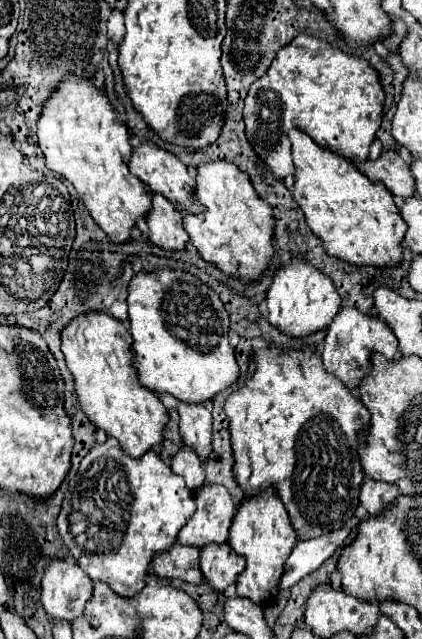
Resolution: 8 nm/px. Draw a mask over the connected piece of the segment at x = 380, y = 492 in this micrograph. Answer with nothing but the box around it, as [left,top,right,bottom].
[360,478,400,514]

